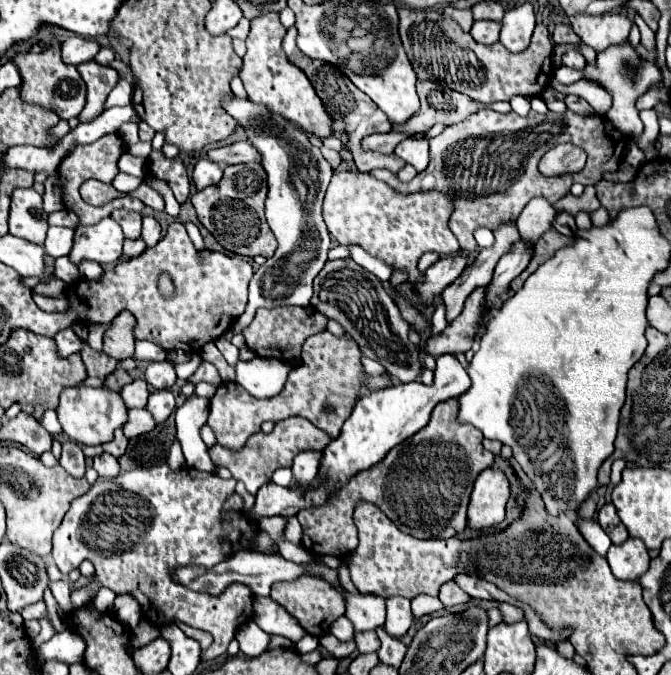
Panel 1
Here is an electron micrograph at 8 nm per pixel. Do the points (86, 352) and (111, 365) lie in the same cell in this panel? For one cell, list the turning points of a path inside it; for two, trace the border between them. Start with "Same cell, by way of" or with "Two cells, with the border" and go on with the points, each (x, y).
Same cell, by way of (109, 368)

